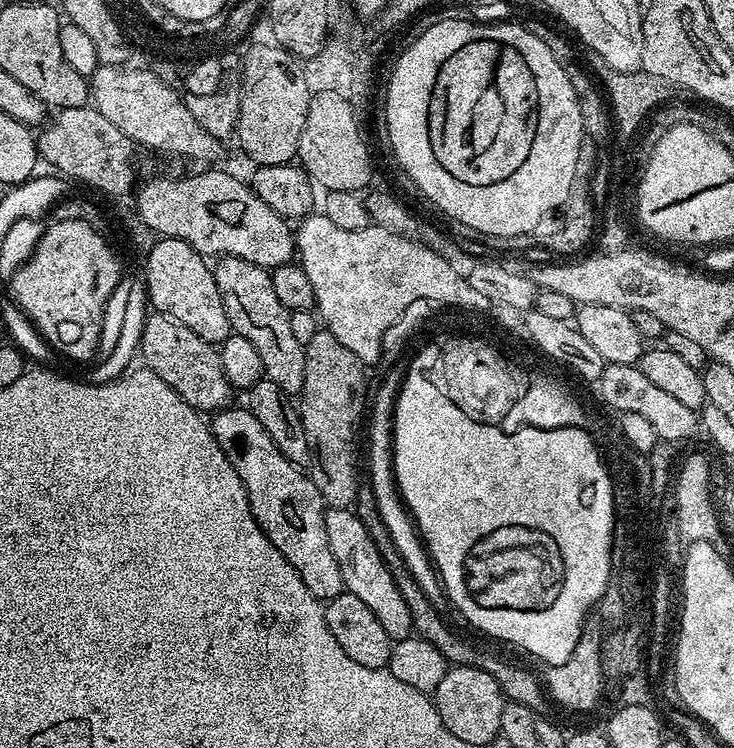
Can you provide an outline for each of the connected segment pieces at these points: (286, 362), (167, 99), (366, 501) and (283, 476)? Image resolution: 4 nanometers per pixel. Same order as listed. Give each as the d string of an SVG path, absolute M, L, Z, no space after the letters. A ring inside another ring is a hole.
M223 255L215 261L212 273L214 282L218 286L218 294L222 294L222 306L226 306L226 318L230 318L233 333L246 338L256 347L258 354L262 357L267 379L273 380L286 393L299 394L302 390L302 382L306 378L304 345L298 342L298 338L294 338L288 308L282 306L282 302L278 302L278 294L274 294L271 271L267 268L260 268L257 264L246 262L237 256Z
M101 64L90 77L90 100L98 111L106 114L110 122L114 122L114 126L118 126L118 130L122 130L127 140L131 140L133 145L141 149L153 148L156 152L189 156L192 160L216 160L220 156L222 141L214 138L212 134L206 134L206 130L202 130L198 122L194 122L194 114L190 114L190 110L184 104L184 96L177 89L166 86L166 82L159 80L144 66L120 67L116 64Z
M361 483L356 495L354 511L356 517L362 522L362 526L366 526L366 530L370 530L370 538L374 538L374 546L378 546L378 554L382 554L382 558L386 562L386 566L390 570L390 574L394 578L399 592L402 593L406 607L410 609L413 633L421 636L426 642L430 642L430 646L436 647L437 650L442 650L442 654L447 658L449 665L486 670L486 674L490 674L494 678L494 682L498 682L498 686L502 689L508 700L513 700L522 706L532 708L535 698L538 696L538 689L536 689L536 685L532 684L528 676L524 676L523 672L517 672L514 664L507 659L506 661L499 660L498 657L491 656L488 652L479 652L474 645L467 644L464 640L459 640L444 625L444 620L440 617L441 609L437 605L432 604L430 598L426 598L422 586L418 586L414 574L410 574L410 570L406 566L402 554L398 554L398 550L394 546L394 542L390 538L390 534L380 517L380 511L376 505L376 495L372 493L371 483Z
M229 406L215 413L211 417L210 427L218 446L222 446L222 454L226 454L226 458L230 462L230 466L234 466L238 478L242 478L242 486L246 490L250 510L254 514L258 526L264 531L266 538L270 538L270 542L274 542L274 546L280 551L282 558L286 558L286 562L290 562L290 566L294 566L294 570L298 570L298 578L302 578L306 590L310 590L310 594L314 594L316 600L327 602L338 598L338 594L344 592L342 570L338 570L338 561L334 559L334 554L330 551L330 538L326 538L326 518L324 517L326 505L318 486L307 471L290 463L282 454L282 450L278 450L278 446L274 446L274 438L270 438L270 434L266 434L262 422L258 422L258 418L254 418L254 414L247 406L236 407Z

